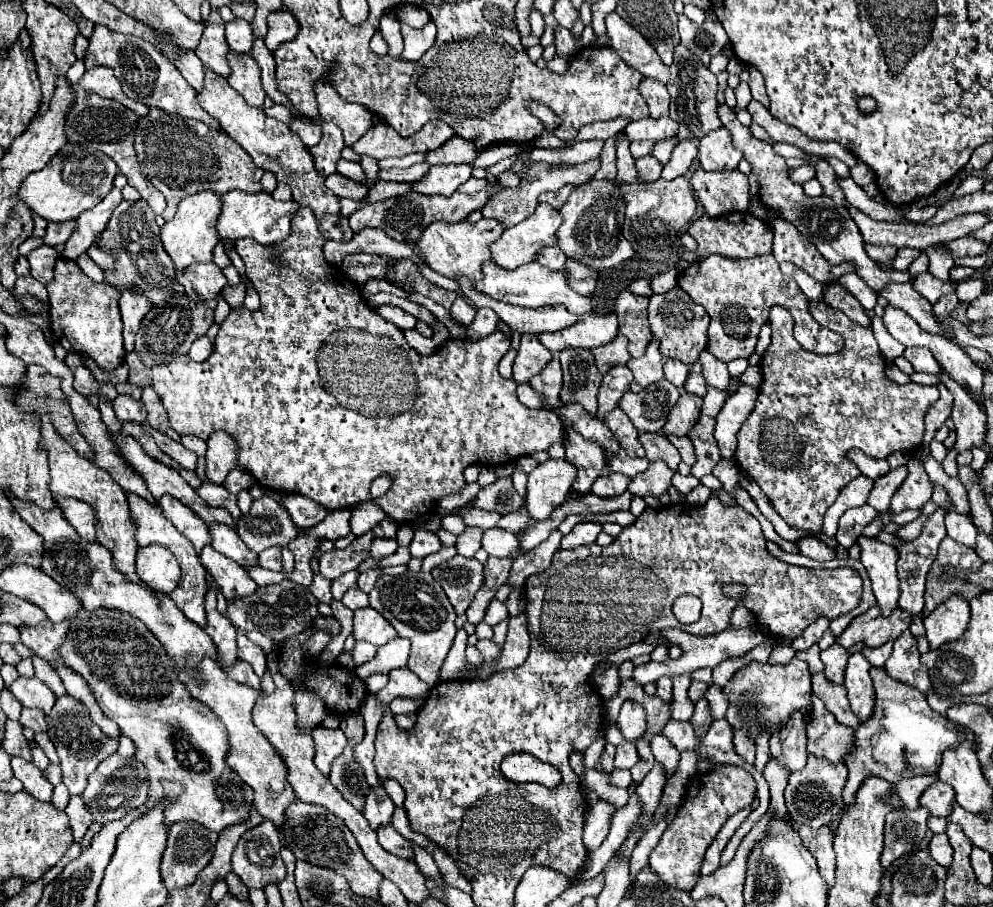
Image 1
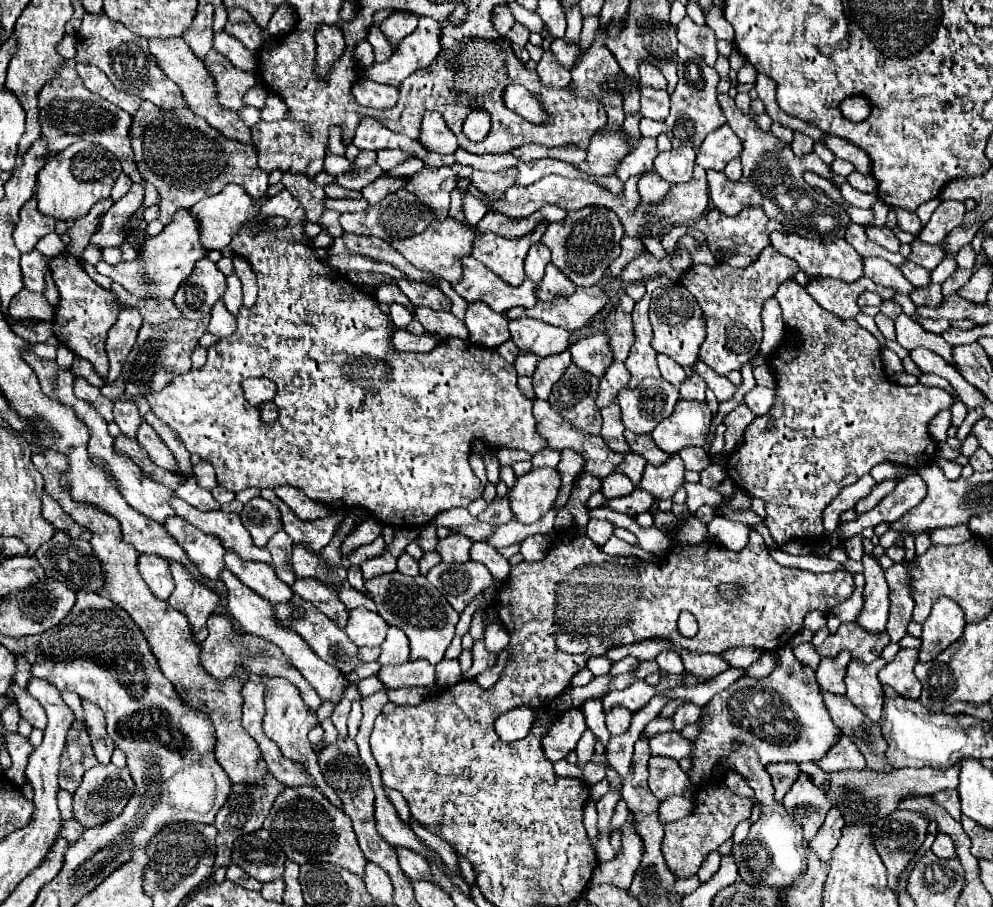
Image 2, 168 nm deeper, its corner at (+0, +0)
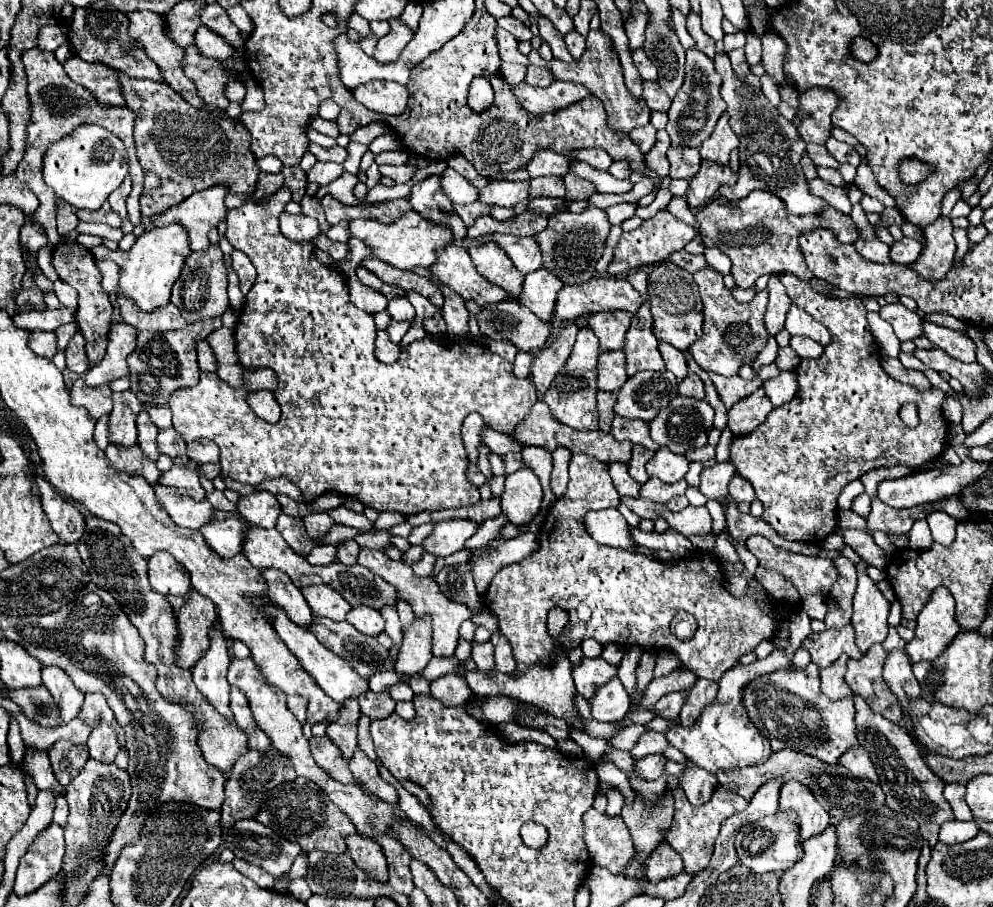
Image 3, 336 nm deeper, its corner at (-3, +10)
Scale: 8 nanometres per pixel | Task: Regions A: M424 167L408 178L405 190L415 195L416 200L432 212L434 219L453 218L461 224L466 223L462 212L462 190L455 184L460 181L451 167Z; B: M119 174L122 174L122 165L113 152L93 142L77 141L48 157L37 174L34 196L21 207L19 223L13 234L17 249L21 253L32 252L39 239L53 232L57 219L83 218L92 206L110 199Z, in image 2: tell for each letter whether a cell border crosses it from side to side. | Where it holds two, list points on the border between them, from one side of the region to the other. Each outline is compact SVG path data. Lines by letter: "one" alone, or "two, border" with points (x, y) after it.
A: two, border (457, 187), (449, 194), (448, 217)
B: two, border (35, 194), (37, 208), (42, 213), (52, 215), (56, 219)

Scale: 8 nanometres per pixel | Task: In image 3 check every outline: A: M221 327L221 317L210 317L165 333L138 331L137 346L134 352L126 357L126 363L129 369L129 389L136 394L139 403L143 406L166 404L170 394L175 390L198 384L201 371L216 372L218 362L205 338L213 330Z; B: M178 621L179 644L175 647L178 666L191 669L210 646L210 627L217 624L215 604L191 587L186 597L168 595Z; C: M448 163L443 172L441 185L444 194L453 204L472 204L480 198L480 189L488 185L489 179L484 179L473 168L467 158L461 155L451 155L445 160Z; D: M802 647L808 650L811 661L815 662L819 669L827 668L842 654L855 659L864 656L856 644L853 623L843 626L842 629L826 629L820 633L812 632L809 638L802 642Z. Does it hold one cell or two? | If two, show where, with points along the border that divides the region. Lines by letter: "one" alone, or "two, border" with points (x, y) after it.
A: two, border (204, 340), (201, 339), (196, 344), (196, 360), (201, 370)
B: one
C: two, border (448, 167), (455, 169), (479, 189)
D: one

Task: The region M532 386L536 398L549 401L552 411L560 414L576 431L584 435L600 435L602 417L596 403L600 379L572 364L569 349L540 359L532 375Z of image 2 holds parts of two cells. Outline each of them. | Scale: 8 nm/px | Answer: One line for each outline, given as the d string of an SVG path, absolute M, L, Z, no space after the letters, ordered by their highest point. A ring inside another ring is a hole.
M569 349L539 360L532 375L532 386L537 399L548 401L552 388L570 364L572 359Z
M570 364L552 388L549 405L576 431L600 435L602 417L596 403L599 386L599 377Z

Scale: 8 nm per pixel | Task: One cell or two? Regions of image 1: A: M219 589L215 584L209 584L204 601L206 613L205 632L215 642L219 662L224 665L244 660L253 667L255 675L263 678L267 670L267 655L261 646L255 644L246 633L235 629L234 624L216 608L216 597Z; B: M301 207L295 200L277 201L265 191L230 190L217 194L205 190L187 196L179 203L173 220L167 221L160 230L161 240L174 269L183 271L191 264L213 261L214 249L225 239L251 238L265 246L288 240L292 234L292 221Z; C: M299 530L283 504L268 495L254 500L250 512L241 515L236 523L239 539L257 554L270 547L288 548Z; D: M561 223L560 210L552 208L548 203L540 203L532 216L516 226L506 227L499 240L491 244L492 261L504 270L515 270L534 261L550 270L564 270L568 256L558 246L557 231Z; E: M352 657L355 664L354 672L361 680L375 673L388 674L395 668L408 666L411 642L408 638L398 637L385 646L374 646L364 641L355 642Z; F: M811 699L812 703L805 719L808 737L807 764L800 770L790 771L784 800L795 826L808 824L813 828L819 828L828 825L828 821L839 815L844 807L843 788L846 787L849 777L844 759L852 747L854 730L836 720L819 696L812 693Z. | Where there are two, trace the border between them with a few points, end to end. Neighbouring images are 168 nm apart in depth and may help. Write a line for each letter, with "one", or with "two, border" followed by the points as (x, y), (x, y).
A: two, border (239, 632), (235, 637), (238, 658)
B: two, border (222, 194), (220, 196), (221, 210), (215, 226), (221, 241)
C: one
D: two, border (557, 245), (543, 247), (535, 256), (536, 260)
E: two, border (378, 647), (371, 659), (356, 667)
F: two, border (808, 755), (813, 754), (825, 757), (834, 762), (843, 761)

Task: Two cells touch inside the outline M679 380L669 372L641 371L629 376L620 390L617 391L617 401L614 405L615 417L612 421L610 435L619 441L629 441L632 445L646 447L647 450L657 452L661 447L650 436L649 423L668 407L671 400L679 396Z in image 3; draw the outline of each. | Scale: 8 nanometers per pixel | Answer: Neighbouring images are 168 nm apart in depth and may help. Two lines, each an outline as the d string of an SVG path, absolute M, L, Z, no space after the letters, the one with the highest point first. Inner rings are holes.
M669 370L660 371L641 371L629 376L620 390L617 391L617 401L614 405L614 413L618 416L635 420L644 420L650 423L656 416L668 407L671 400L679 396L679 380L669 372Z
M615 415L612 421L610 435L619 441L629 441L632 445L646 447L657 452L661 447L650 436L649 423Z

